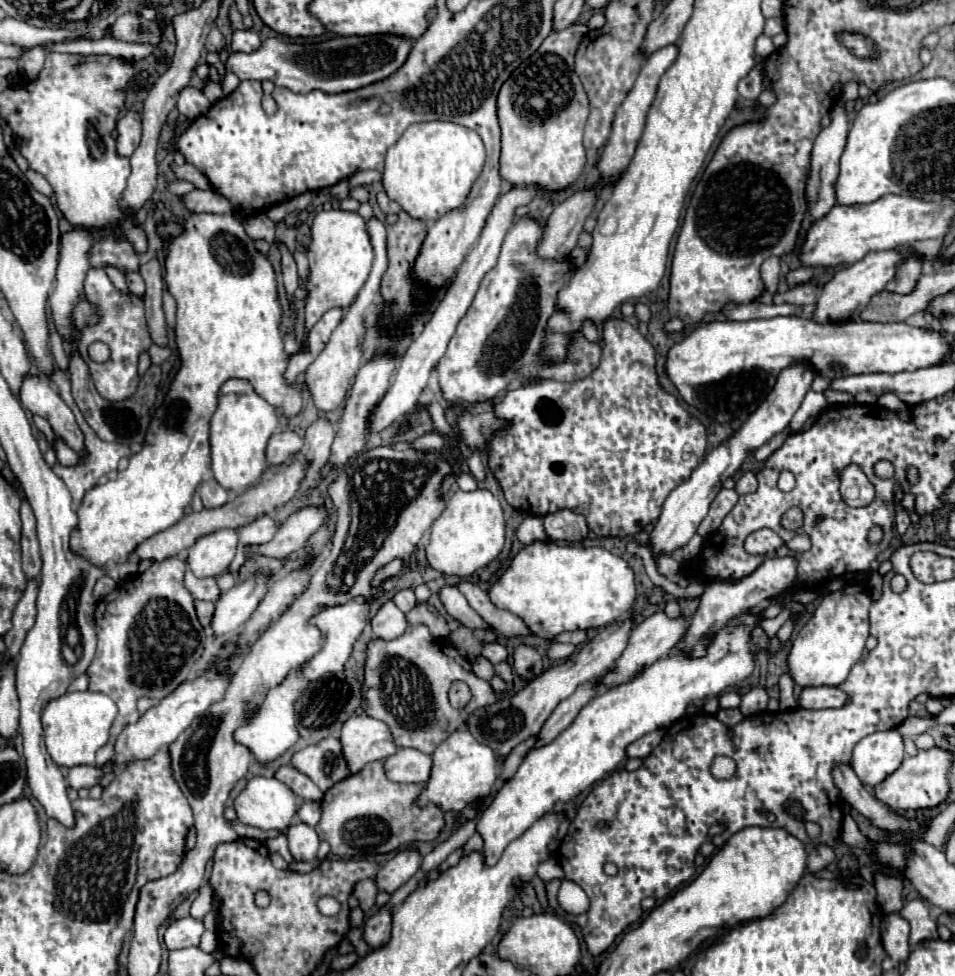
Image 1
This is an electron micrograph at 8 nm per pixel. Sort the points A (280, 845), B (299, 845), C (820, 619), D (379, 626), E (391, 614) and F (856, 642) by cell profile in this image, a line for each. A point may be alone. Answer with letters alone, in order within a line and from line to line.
A
B
C F
D E

